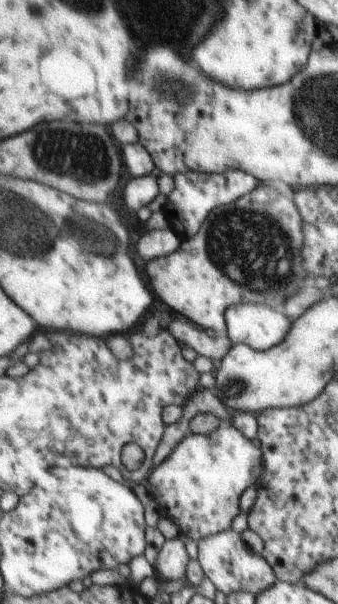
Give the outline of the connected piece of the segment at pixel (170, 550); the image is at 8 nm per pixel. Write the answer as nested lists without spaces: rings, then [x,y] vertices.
[[[182,536],[173,539],[165,539],[154,565],[154,572],[167,580],[184,579],[184,570],[188,563],[188,555],[184,549]]]

